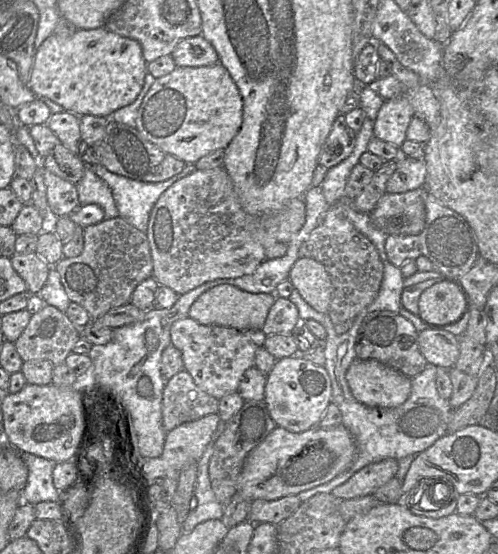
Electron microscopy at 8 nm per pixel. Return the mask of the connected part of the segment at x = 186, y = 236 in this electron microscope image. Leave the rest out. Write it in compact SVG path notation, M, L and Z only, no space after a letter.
M223 166L195 170L164 191L151 210L147 238L153 260L152 276L159 285L167 286L182 295L208 281L252 274L266 259L264 247L276 241L288 244L292 236L303 227L305 216L303 197L289 200L282 209L271 214L250 215L242 208L232 180Z

